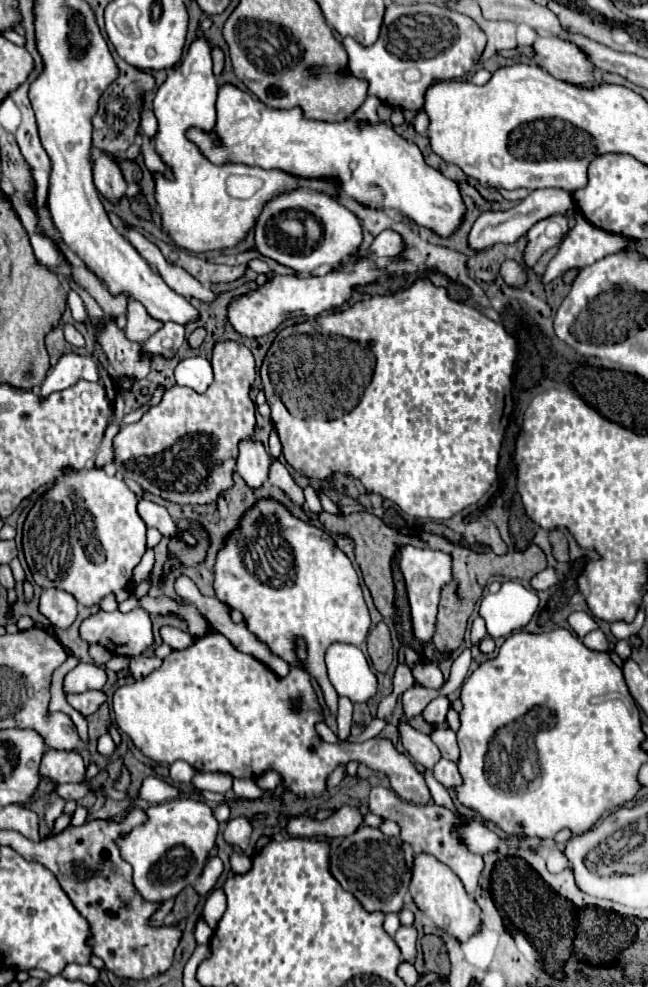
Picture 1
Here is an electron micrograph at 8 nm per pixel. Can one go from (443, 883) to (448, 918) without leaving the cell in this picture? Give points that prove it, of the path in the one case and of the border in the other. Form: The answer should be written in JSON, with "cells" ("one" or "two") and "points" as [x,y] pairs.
{"cells":"one","points":[[450,901]]}

